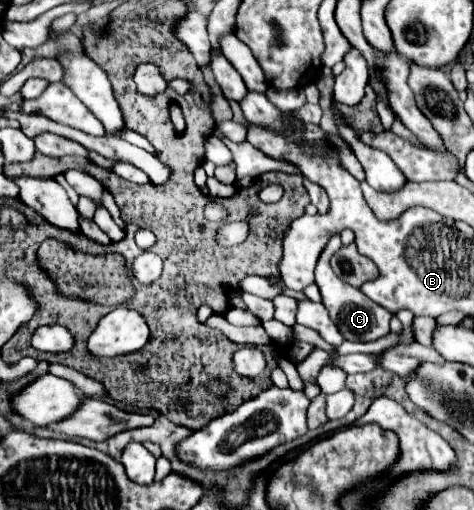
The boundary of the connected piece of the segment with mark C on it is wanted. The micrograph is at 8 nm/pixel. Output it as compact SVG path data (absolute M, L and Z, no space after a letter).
M334 234L326 248L322 250L318 264L316 264L316 286L320 288L320 296L322 296L322 304L326 306L332 322L336 324L336 328L340 330L340 334L344 336L344 340L352 340L352 342L370 342L370 340L378 340L382 336L386 336L390 332L390 318L392 314L384 308L380 308L378 304L374 304L368 296L364 296L358 288L346 284L344 280L340 280L332 268L330 268L330 256L342 246L340 242L340 234Z

